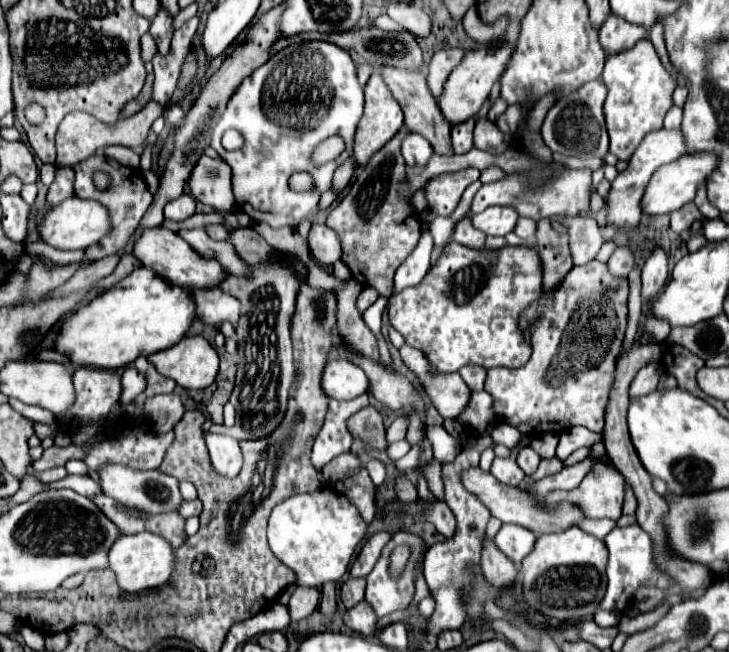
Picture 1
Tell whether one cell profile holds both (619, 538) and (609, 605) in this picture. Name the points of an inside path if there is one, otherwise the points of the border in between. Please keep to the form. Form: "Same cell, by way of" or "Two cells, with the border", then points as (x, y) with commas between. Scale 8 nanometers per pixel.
Same cell, by way of (614, 565), (609, 595)

